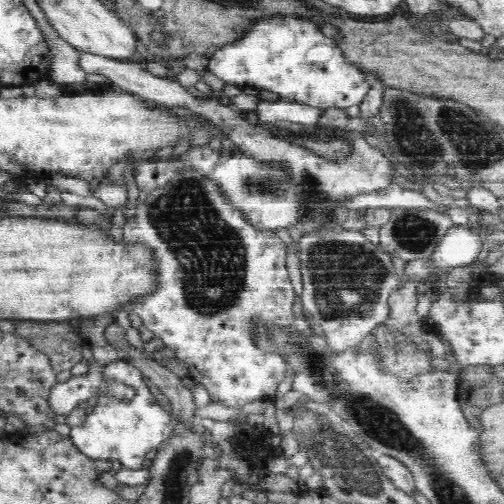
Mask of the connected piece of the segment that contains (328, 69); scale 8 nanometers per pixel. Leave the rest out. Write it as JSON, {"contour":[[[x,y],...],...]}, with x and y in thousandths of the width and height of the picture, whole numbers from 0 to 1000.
{"contour":[[[579,28],[575,32],[524,34],[514,42],[504,42],[480,75],[425,103],[425,111],[415,115],[409,137],[433,155],[440,155],[446,167],[464,167],[476,175],[510,175],[516,181],[534,179],[554,187],[556,194],[585,204],[635,212],[643,218],[657,210],[675,216],[702,208],[712,210],[734,175],[726,147],[706,129],[687,121],[681,99],[669,91],[663,75],[639,71],[635,60],[623,52],[627,52],[623,44],[603,40],[603,34],[579,32]]]}

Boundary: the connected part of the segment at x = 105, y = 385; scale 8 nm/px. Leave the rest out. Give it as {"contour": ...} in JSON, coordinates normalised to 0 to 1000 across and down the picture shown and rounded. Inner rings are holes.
{"contour":[[[188,718],[177,726],[173,740],[147,744],[133,756],[111,762],[97,796],[111,821],[129,823],[149,813],[159,798],[202,786],[258,796],[268,786],[268,770],[230,754],[212,754],[206,726],[194,726]]]}

